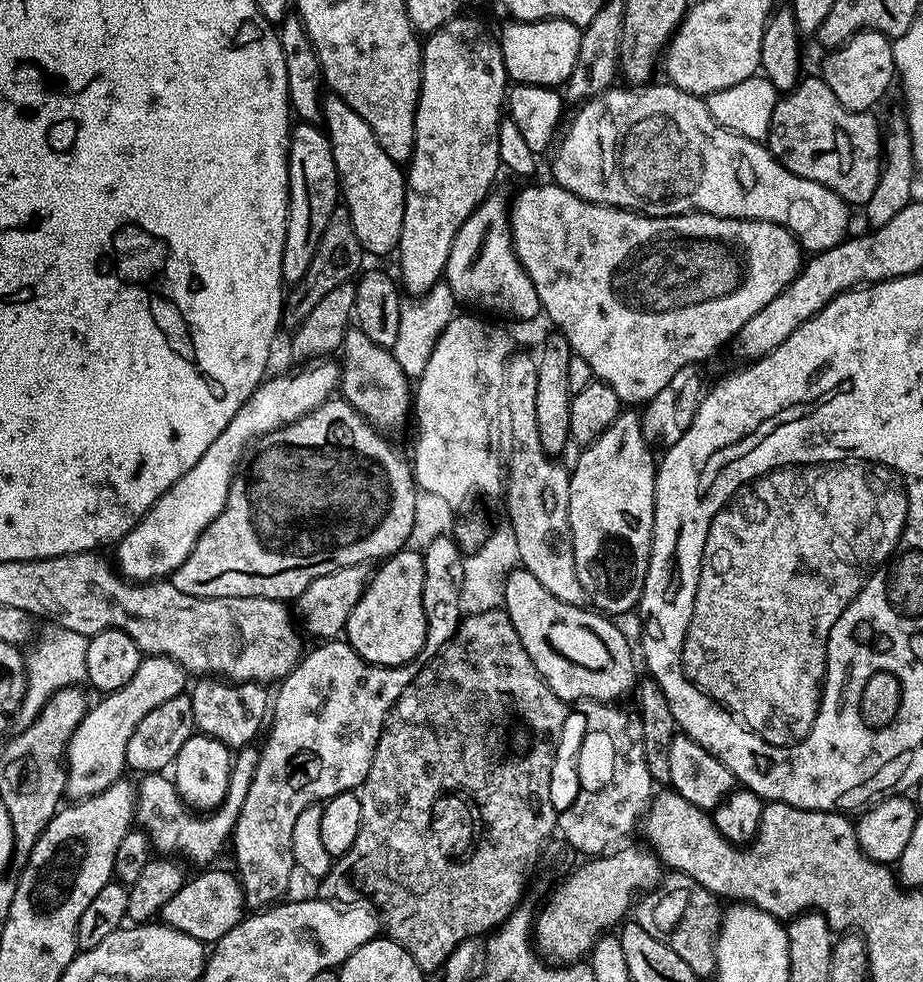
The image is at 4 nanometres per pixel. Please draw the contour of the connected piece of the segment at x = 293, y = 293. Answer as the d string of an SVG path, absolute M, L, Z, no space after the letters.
M337 206L330 214L330 222L326 222L326 230L322 230L322 238L318 238L318 250L314 250L314 258L310 261L306 274L302 274L300 281L287 289L284 298L283 327L295 330L299 324L306 322L306 314L310 314L310 310L314 310L314 306L318 306L318 302L322 302L322 298L326 298L326 294L334 290L334 286L349 283L361 271L360 263L364 259L366 253L358 242L358 234L354 234L350 210Z

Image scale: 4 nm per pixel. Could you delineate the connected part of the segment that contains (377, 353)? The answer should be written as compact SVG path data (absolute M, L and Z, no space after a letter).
M352 326L344 335L343 352L344 357L339 357L338 360L338 392L344 401L363 414L373 428L385 434L392 434L395 428L402 427L407 420L409 423L410 413L414 408L414 392L410 387L409 376L395 361L391 351L372 342L357 326Z

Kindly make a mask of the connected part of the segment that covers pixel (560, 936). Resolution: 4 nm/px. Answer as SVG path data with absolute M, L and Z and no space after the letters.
M628 846L617 850L593 857L589 859L592 861L580 867L577 865L568 874L570 876L553 890L542 910L537 911L533 921L533 943L541 957L565 964L575 963L589 955L600 936L615 929L627 917L627 912L629 915L637 896L659 884L662 865L654 852L644 846Z

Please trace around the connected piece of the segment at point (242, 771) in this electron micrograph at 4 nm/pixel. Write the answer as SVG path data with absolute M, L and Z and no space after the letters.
M249 746L241 748L235 753L232 761L232 773L230 774L230 782L228 789L224 795L224 801L211 810L201 814L199 811L188 807L188 804L181 798L180 792L176 788L175 779L169 778L164 774L144 774L139 777L138 787L136 789L136 815L135 823L142 827L143 835L147 836L151 847L157 853L167 854L172 858L181 858L185 856L192 864L202 864L200 866L208 866L213 863L212 859L219 854L220 851L225 851L226 845L232 839L232 832L236 828L238 822L238 814L242 814L242 805L246 802L246 794L250 791L250 784L254 782L254 772L258 770L258 762L260 761L260 748Z

